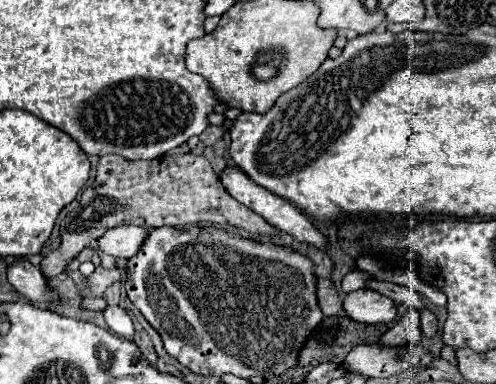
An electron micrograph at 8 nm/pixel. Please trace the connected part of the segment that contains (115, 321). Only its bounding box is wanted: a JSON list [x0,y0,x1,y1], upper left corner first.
[105,306,133,340]

